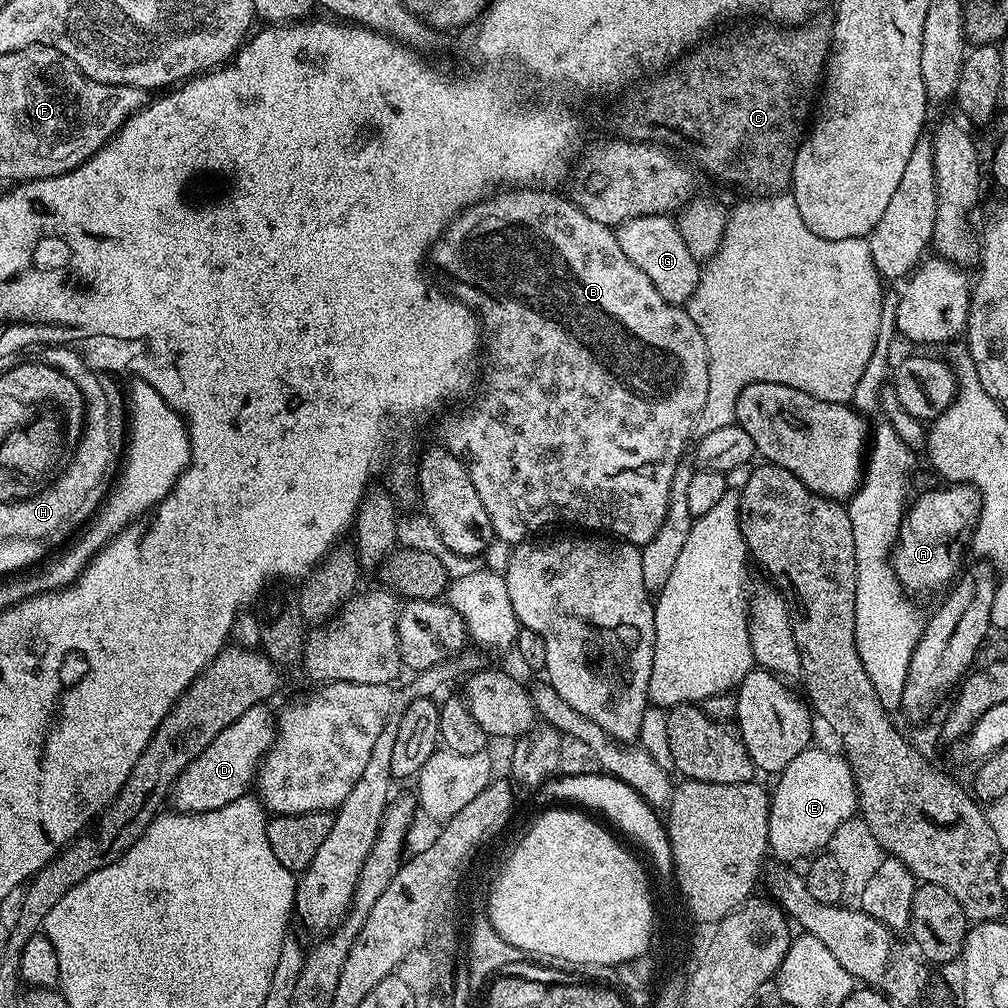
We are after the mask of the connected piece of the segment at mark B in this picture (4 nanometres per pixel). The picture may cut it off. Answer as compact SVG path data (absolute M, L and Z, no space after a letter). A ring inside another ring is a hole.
M512 186L507 190L497 191L495 194L487 198L480 199L470 208L465 208L451 224L448 225L443 237L432 245L430 253L431 263L436 263L442 271L448 276L453 276L456 280L461 280L464 284L469 284L472 288L477 288L484 295L484 305L478 308L478 319L482 325L483 331L486 333L486 352L488 348L488 365L484 368L484 380L488 383L488 389L481 394L476 400L476 405L469 410L465 416L456 416L453 420L448 420L440 428L440 436L443 447L449 452L455 454L466 466L466 470L470 474L470 482L474 482L474 490L478 490L478 498L482 498L482 506L486 506L486 514L490 514L490 526L492 527L492 535L497 541L505 540L508 546L515 546L531 537L539 528L544 528L547 524L577 524L580 530L596 530L592 528L601 528L601 533L611 534L613 537L619 538L623 543L634 544L637 546L645 546L660 532L660 527L664 524L664 519L668 516L668 499L672 496L672 480L677 479L676 467L685 459L684 447L687 446L688 440L693 439L692 427L698 418L698 410L702 410L702 402L706 402L706 386L708 385L708 355L706 354L706 342L702 338L702 334L698 330L698 326L689 318L687 311L679 304L671 304L666 302L666 298L662 298L662 294L658 294L658 290L654 286L654 282L650 282L650 278L646 278L646 274L642 274L642 270L638 270L638 266L634 266L634 262L630 262L630 258L626 258L626 254L622 254L622 246L618 246L618 238L615 231L609 225L602 222L594 222L594 218L590 218L583 210L576 207L571 199L563 200L560 196L554 196L550 190L541 190L536 186Z

